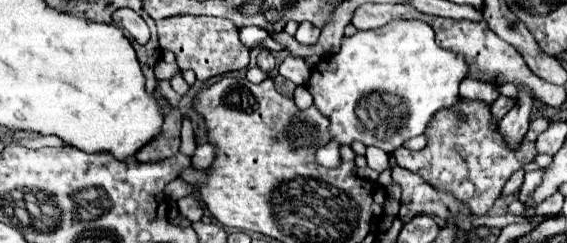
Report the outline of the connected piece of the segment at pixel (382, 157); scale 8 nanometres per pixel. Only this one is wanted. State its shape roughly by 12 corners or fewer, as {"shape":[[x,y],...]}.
{"shape":[[376,147],[366,149],[368,167],[382,173],[388,155]]}

